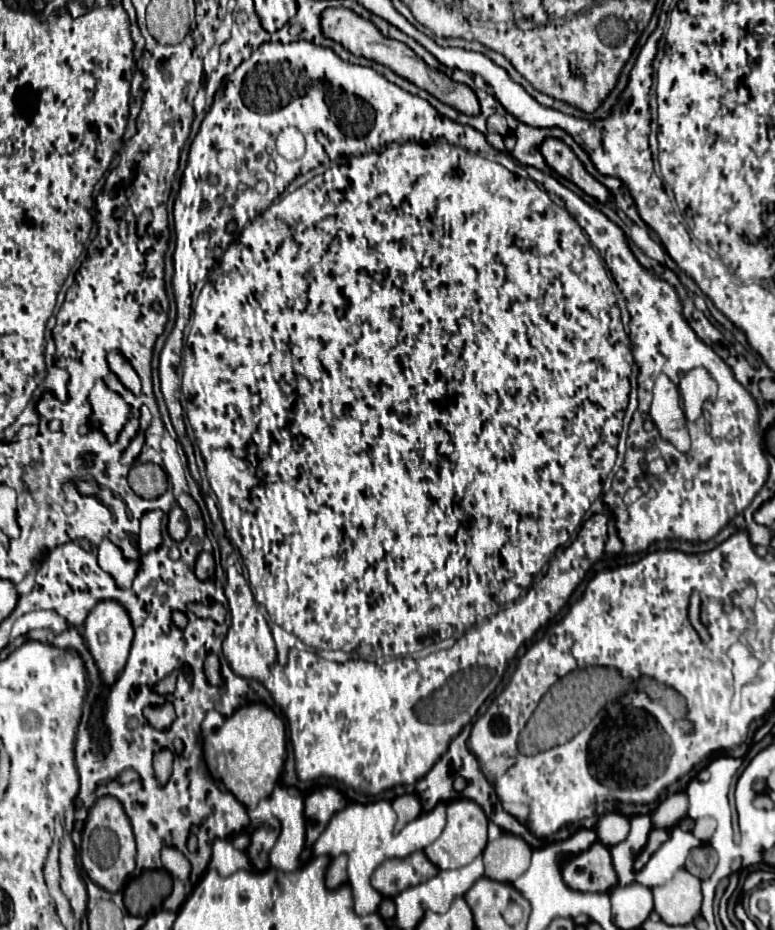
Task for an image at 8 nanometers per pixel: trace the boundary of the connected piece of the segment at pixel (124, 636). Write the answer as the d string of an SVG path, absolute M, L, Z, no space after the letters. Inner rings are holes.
M104 600L104 602L98 602L86 622L84 622L84 628L82 628L82 638L86 640L86 648L88 652L92 654L92 658L96 660L96 666L100 670L100 678L102 678L102 686L104 688L110 688L118 676L122 674L124 666L126 666L126 660L128 660L128 652L130 652L130 644L132 644L132 638L134 638L134 628L130 624L130 618L126 616L126 610L122 608L122 604L114 602L114 600ZM102 634L106 638L106 642L102 644Z

